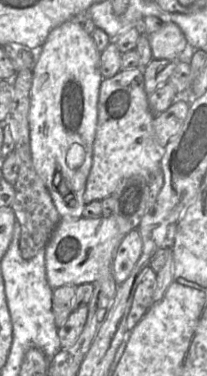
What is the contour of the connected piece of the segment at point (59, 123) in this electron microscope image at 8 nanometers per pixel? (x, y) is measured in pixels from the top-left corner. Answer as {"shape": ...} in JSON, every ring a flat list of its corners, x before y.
{"shape":[[70,19,50,31,41,48,39,59,32,68,33,81,28,114,32,163,48,189,61,219,83,217,84,192,92,167,98,98,103,79,99,70,100,54,91,34,78,22]]}

